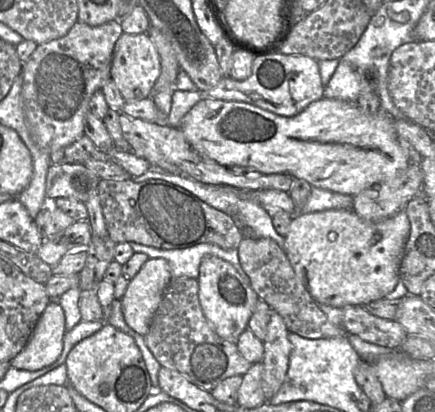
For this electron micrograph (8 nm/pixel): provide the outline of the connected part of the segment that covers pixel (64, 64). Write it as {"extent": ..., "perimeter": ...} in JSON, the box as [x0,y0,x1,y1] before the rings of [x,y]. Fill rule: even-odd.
{"extent":[22,20,123,152],"perimeter":[[[120,20],[99,26],[77,21],[69,32],[37,46],[23,64],[22,99],[25,117],[34,141],[50,152],[68,146],[84,134],[84,119],[92,95],[111,78],[113,52],[123,34]]]}

